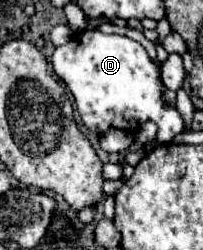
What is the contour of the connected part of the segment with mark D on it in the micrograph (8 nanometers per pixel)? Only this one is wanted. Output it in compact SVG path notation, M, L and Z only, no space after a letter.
M98 29L80 31L66 45L54 49L52 69L68 85L76 109L90 131L104 133L110 127L116 127L136 133L140 123L152 119L158 127L158 143L170 143L184 129L178 111L164 107L158 65L150 61L146 49L134 39L104 35Z

